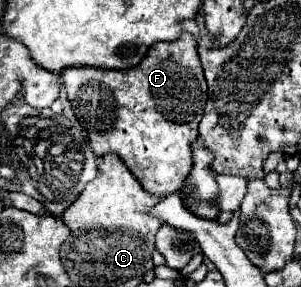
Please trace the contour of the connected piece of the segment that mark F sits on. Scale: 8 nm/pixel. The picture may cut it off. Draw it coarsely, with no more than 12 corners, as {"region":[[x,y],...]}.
{"region":[[191,33],[133,69],[61,73],[97,155],[143,189],[191,173],[207,83]]}

